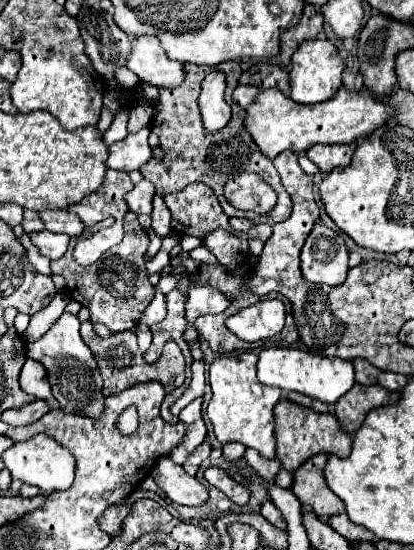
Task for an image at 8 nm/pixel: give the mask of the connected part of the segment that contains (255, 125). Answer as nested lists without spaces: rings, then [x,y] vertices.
[[[339,88],[335,92],[335,98],[319,104],[319,106],[303,106],[295,104],[289,96],[283,96],[279,90],[261,90],[259,98],[251,102],[251,106],[245,110],[245,126],[251,134],[253,142],[259,146],[259,152],[273,160],[283,150],[305,152],[315,144],[351,144],[371,134],[371,130],[377,130],[395,114],[391,106],[385,106],[381,102],[375,102],[373,98],[365,94],[355,94],[351,90]]]

